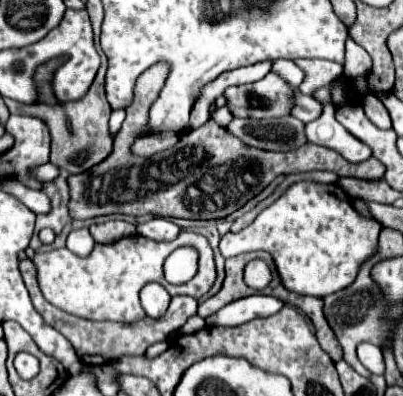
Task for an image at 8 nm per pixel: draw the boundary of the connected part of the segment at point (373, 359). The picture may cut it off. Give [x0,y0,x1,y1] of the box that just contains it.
[358,343,384,375]

